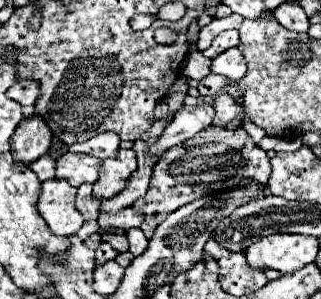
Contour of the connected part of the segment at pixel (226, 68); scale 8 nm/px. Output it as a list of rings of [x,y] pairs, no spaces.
[[[228,48],[226,52],[212,58],[210,72],[222,74],[230,80],[240,80],[246,74],[246,60],[242,60],[242,52],[238,52],[238,48]]]

